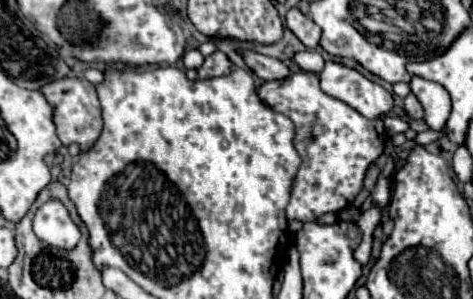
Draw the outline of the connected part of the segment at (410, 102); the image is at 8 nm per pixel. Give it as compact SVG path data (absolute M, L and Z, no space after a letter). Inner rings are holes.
M409 93L405 97L405 111L411 119L423 119L423 107L421 107L421 103L417 101L417 97L413 93Z

